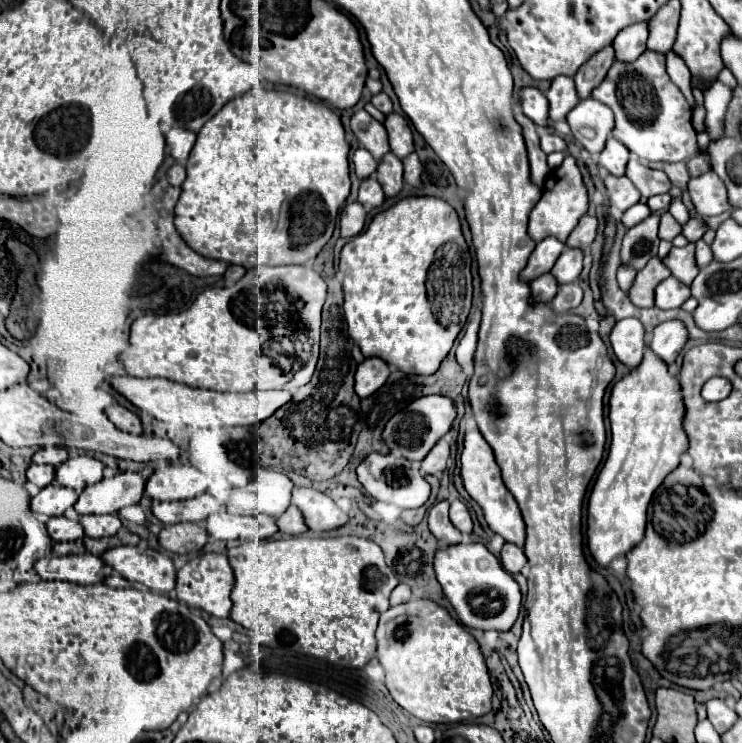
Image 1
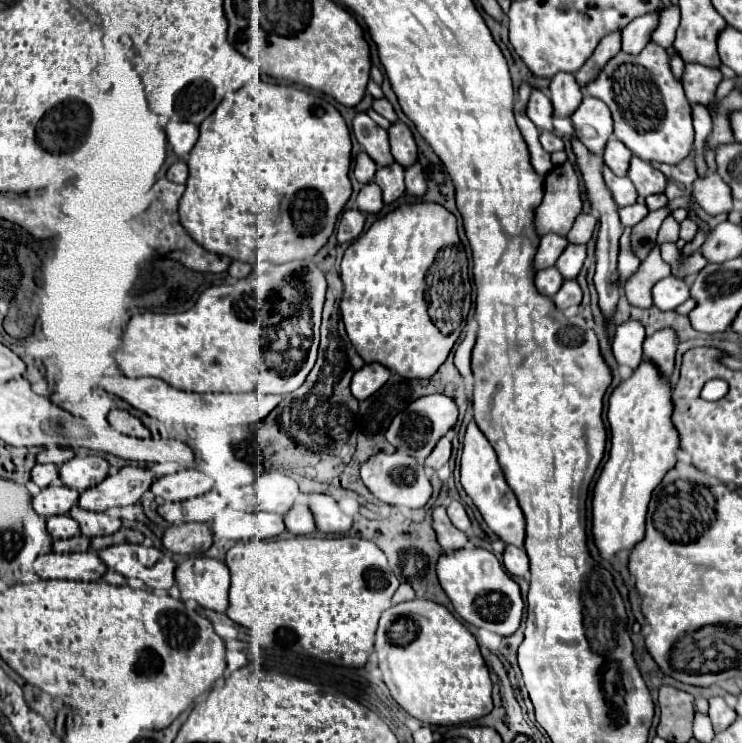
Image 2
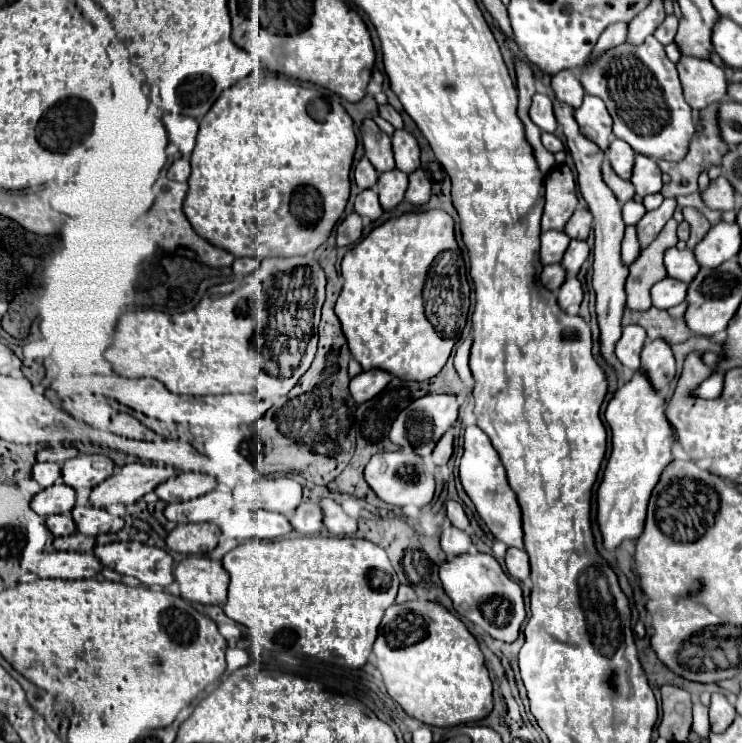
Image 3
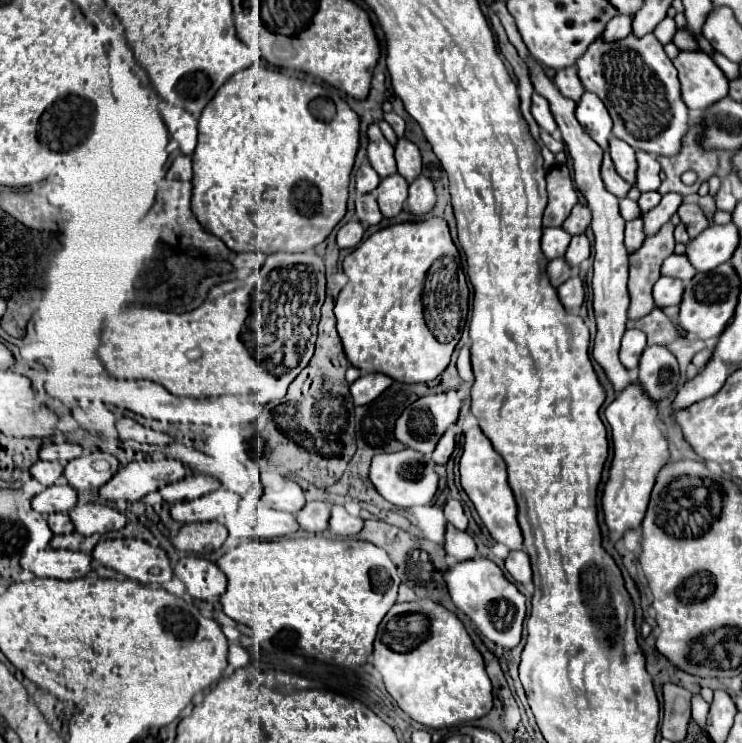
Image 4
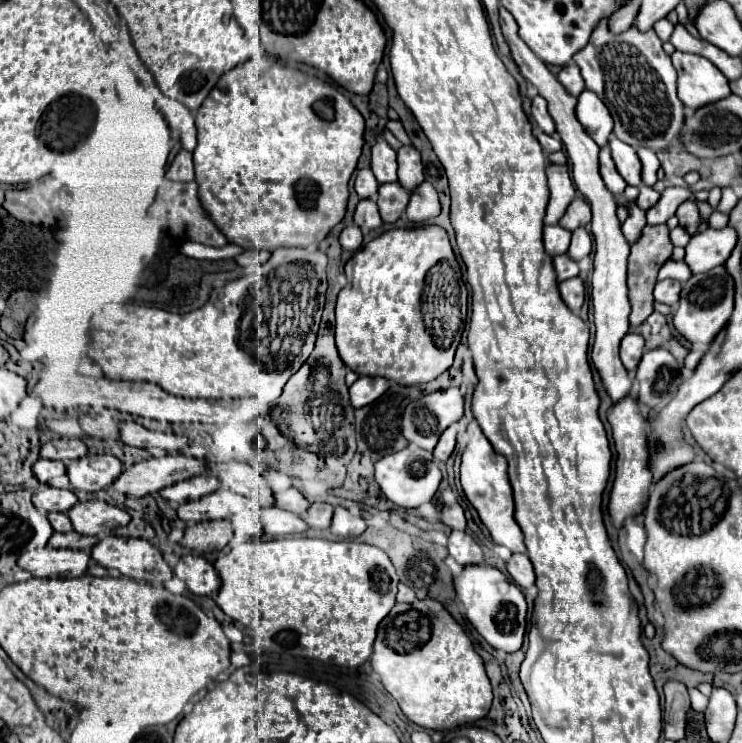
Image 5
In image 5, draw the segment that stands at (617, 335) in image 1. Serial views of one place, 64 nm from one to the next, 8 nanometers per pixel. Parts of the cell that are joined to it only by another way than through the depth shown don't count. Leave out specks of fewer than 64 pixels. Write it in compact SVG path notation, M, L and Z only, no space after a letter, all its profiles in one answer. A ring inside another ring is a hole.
M628 332L620 344L620 360L628 368L628 372L632 372L638 366L642 352L644 352L644 338L634 332Z

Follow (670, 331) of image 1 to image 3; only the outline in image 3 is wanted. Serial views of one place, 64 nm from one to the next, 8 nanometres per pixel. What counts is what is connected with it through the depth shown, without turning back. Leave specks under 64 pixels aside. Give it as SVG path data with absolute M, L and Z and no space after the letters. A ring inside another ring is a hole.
M648 340L642 352L642 372L656 392L664 392L676 376L672 348L664 340Z

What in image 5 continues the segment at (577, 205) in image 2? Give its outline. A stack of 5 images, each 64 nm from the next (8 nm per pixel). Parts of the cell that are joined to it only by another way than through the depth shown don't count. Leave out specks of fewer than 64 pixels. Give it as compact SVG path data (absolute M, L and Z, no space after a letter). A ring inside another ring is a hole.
M548 162L546 176L548 176L548 188L550 188L550 202L548 202L544 224L558 224L568 204L574 200L576 188L570 178L568 166L558 166L558 164Z

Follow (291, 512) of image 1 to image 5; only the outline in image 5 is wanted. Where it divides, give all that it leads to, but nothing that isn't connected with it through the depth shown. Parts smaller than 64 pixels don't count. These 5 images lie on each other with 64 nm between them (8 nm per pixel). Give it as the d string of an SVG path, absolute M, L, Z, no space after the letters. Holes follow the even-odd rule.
M314 502L308 512L304 514L304 520L308 522L308 526L312 528L328 528L332 524L332 516L334 516L334 506L326 504L326 502Z

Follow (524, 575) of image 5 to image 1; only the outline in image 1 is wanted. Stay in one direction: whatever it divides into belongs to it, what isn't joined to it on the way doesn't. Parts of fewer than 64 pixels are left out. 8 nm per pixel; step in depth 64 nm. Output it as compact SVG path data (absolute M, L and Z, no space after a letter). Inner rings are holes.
M504 544L504 548L502 548L502 566L506 568L506 572L518 574L526 566L526 562L528 562L528 558L524 556L522 548L518 548L514 544Z

